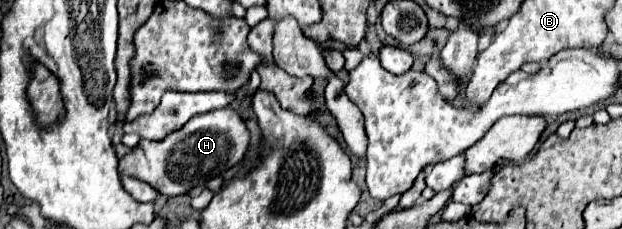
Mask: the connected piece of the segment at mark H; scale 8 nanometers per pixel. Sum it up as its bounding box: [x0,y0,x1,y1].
[119,110,249,196]

